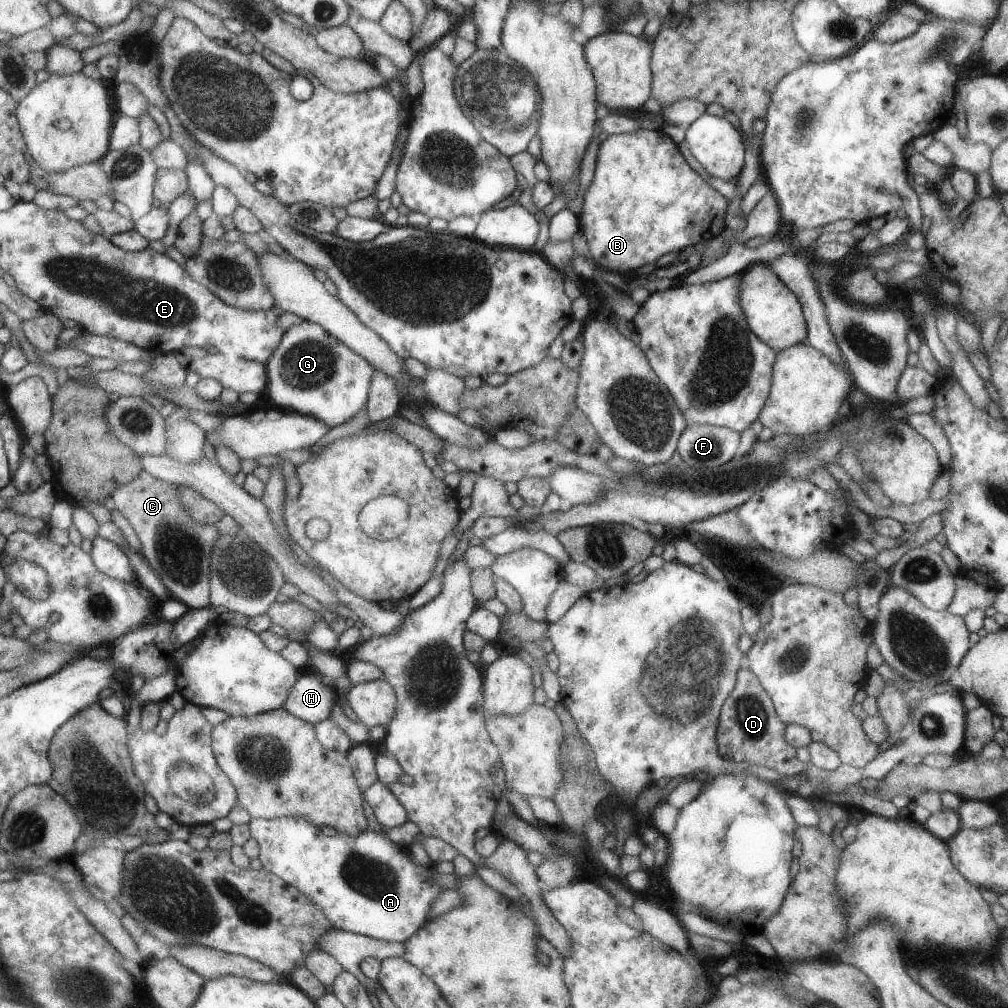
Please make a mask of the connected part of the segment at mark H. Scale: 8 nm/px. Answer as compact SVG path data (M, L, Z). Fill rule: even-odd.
M305 674L297 677L282 707L291 715L314 725L330 718L336 700L335 689L326 683L326 679L318 674Z

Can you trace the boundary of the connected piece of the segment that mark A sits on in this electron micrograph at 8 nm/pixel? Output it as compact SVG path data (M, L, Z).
M302 816L251 819L248 824L250 837L259 845L257 858L262 867L304 894L307 900L323 911L335 929L384 941L405 942L429 921L430 908L443 891L431 880L434 873L432 865L423 867L415 864L408 848L394 843L383 832L365 830L356 835L339 832L326 835L320 827L312 825Z

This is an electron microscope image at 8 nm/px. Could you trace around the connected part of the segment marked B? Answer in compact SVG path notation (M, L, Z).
M639 129L609 135L600 142L594 175L587 187L581 213L580 230L587 241L591 260L609 272L621 274L654 262L660 256L694 246L721 234L723 218L730 203L692 170L679 153L678 145L661 129Z

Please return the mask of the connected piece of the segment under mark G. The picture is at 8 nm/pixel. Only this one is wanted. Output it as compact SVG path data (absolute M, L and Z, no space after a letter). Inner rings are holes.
M302 320L291 325L282 332L278 345L264 365L267 375L264 392L281 410L289 408L312 416L331 428L366 408L374 368L320 324Z

